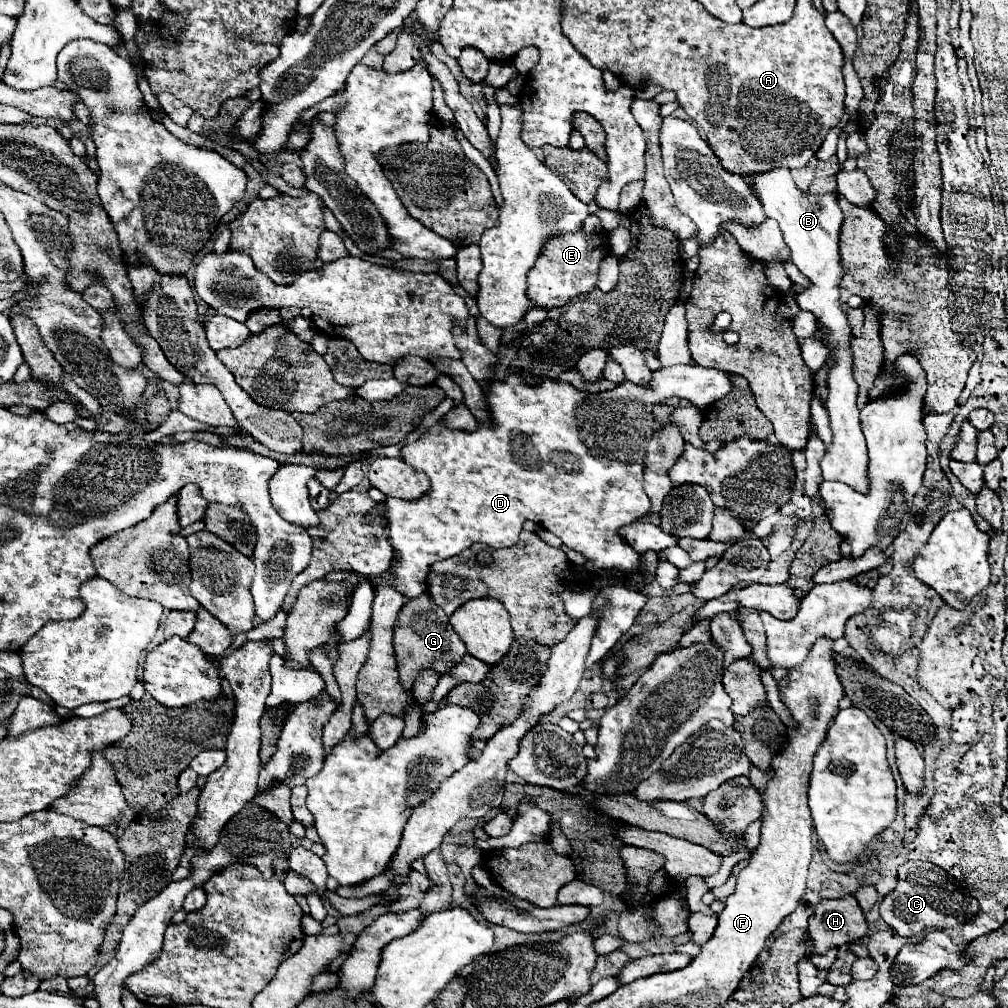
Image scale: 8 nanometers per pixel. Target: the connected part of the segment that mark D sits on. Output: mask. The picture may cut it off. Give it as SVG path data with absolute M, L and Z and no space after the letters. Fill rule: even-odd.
M670 366L652 372L650 386L640 386L624 380L606 392L586 392L574 388L570 382L544 380L540 386L528 386L522 374L514 372L506 378L494 378L484 388L484 402L490 412L490 424L478 422L474 432L448 428L444 418L438 418L426 428L420 438L406 444L400 456L416 472L422 472L430 480L430 490L416 500L388 500L390 510L390 544L396 550L398 562L390 568L396 576L396 586L404 596L420 596L426 592L426 574L430 564L456 556L474 542L488 544L490 548L508 548L518 540L522 524L526 520L556 534L568 548L588 558L586 566L574 566L580 582L586 574L596 570L638 570L638 552L618 532L620 528L638 522L650 512L650 498L644 492L644 458L646 446L656 432L654 406L678 396L690 398L698 408L714 404L732 390L730 374L716 368L702 366Z

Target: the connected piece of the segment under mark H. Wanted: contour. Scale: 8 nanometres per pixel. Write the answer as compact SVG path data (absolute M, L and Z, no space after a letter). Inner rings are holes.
M844 896L840 900L822 900L808 920L808 936L804 938L802 946L806 948L808 954L824 954L830 948L846 948L852 942L864 938L866 934L868 924L854 896Z

